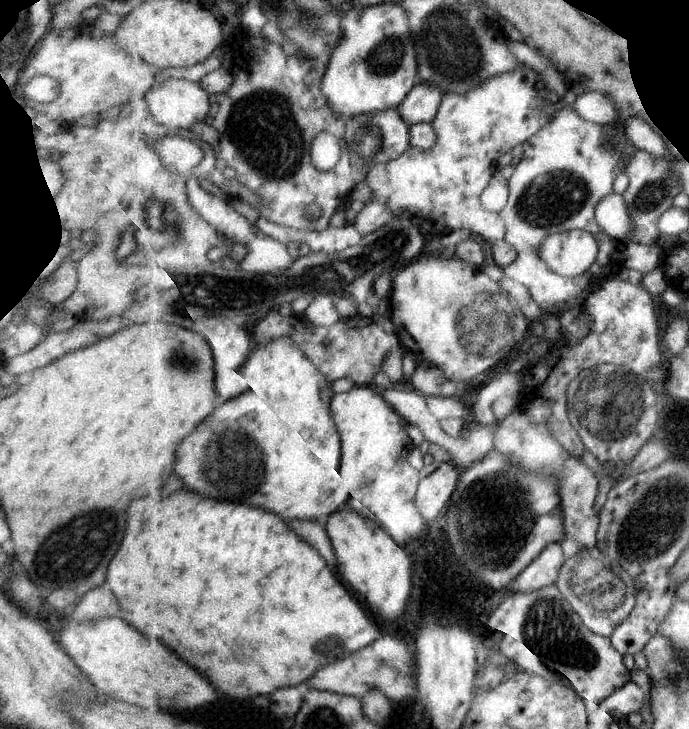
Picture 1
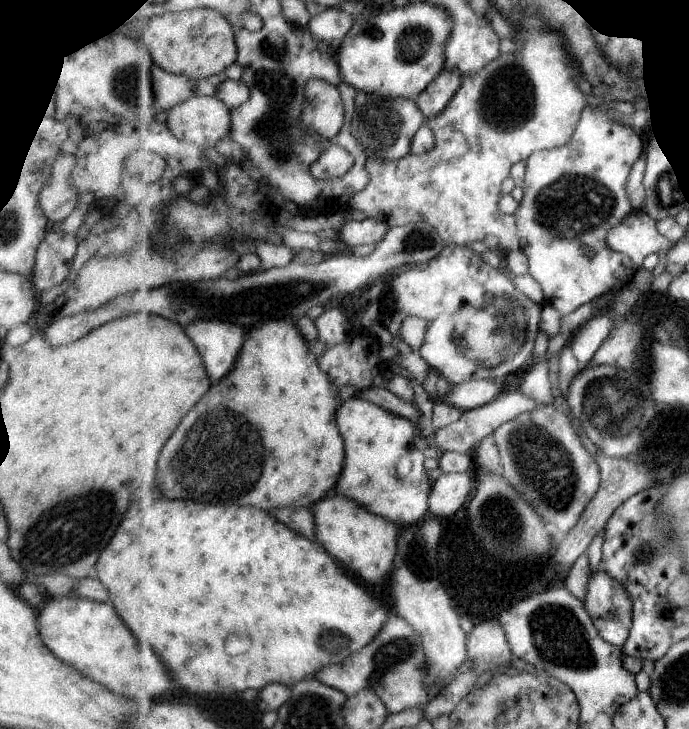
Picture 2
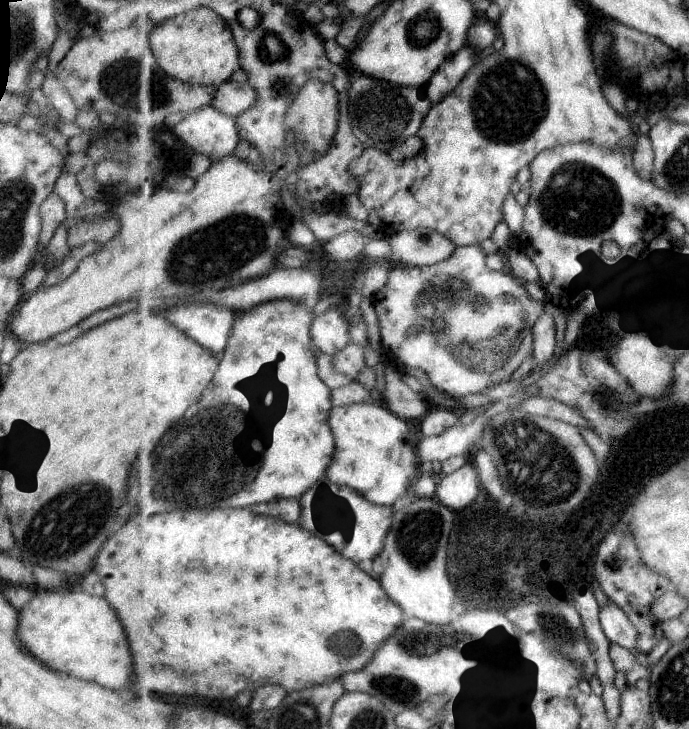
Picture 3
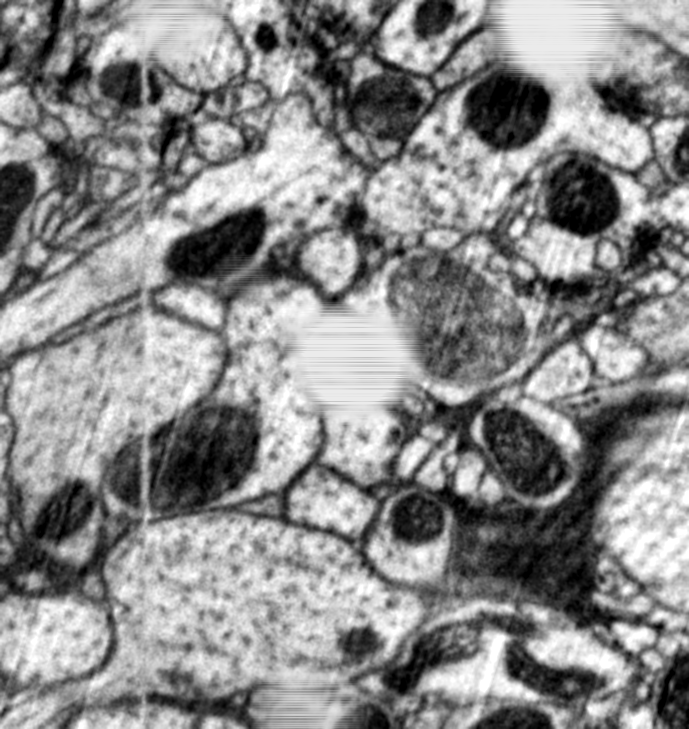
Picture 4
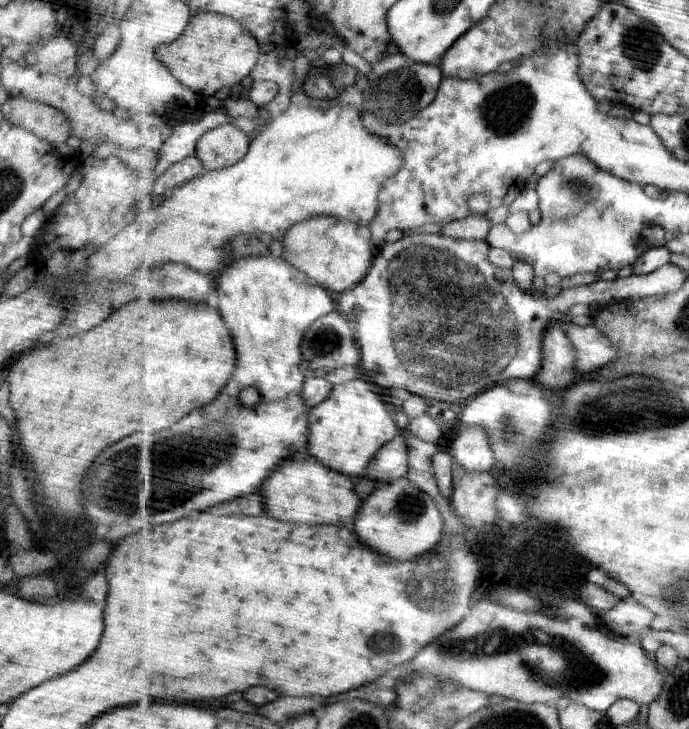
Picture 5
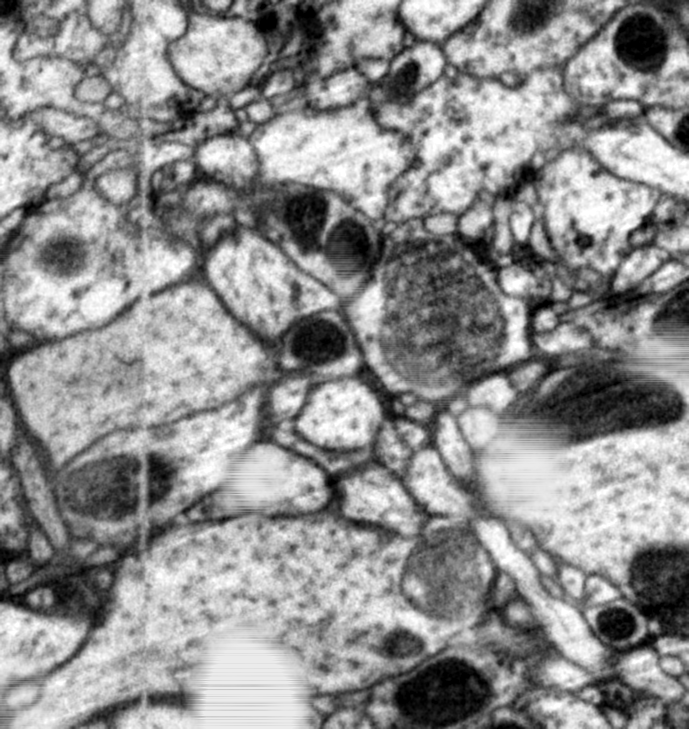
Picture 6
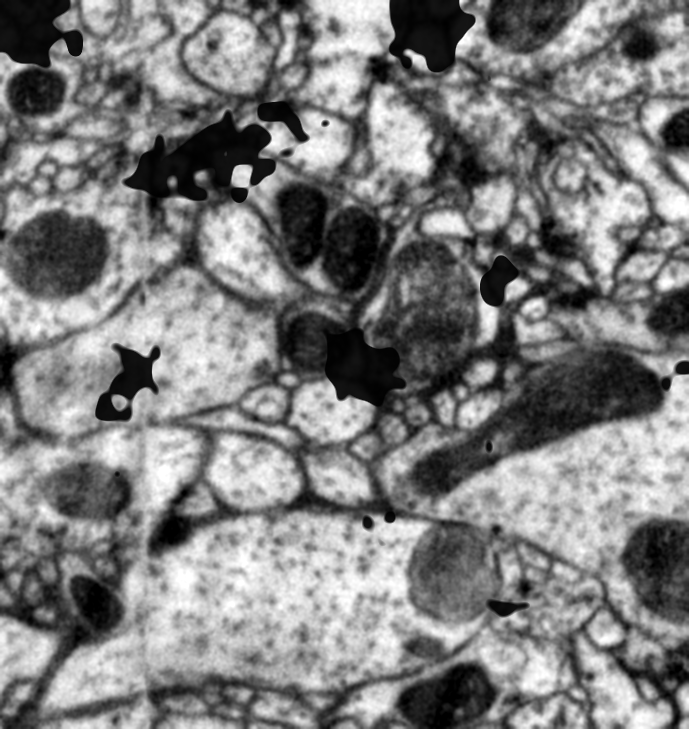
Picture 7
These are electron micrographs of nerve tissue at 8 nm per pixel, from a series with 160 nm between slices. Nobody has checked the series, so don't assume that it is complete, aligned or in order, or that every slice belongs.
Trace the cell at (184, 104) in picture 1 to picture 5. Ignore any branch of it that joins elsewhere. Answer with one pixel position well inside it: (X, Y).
(221, 147)

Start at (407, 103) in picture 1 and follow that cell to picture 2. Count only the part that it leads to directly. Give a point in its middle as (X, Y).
(442, 92)

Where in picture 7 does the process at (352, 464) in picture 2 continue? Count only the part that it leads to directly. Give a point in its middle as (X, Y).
(331, 411)

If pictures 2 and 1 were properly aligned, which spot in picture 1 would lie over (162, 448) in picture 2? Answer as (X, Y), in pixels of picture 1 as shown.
(170, 456)

